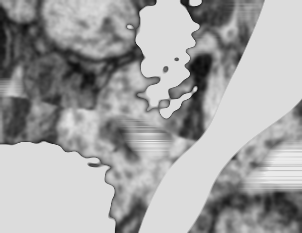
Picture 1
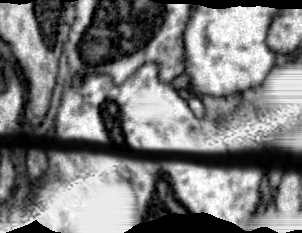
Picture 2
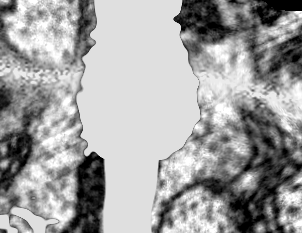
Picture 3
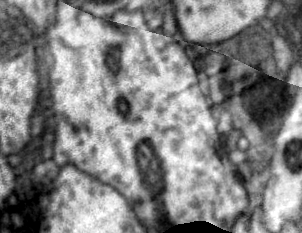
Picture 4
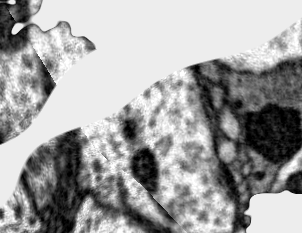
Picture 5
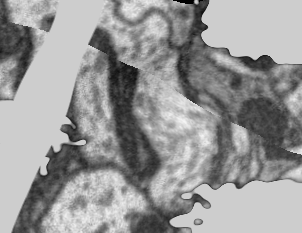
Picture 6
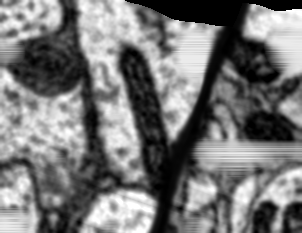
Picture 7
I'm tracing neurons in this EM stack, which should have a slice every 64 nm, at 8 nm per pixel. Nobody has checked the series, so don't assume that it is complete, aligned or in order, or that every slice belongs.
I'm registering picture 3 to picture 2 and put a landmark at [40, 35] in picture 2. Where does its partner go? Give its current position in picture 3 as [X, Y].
[279, 18]

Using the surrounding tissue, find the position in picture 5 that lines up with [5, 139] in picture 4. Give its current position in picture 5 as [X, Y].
[32, 185]

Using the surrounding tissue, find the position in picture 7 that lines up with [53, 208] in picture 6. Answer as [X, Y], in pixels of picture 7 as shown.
[80, 231]

